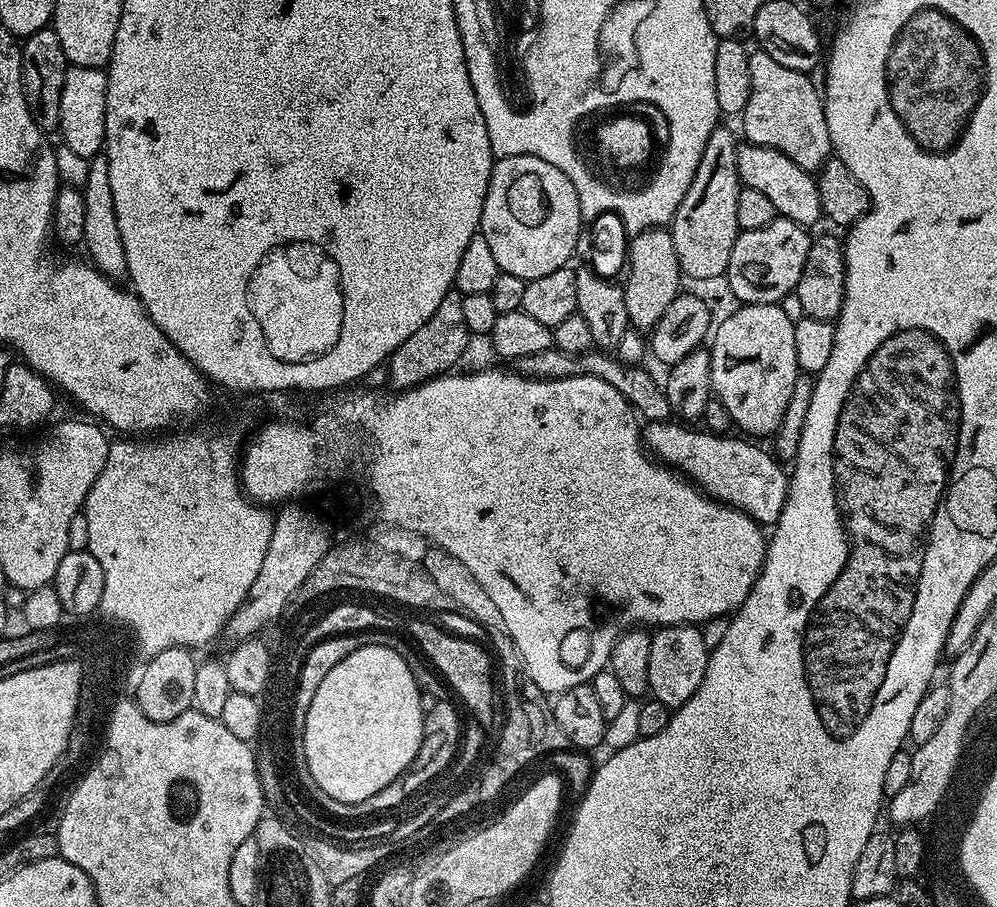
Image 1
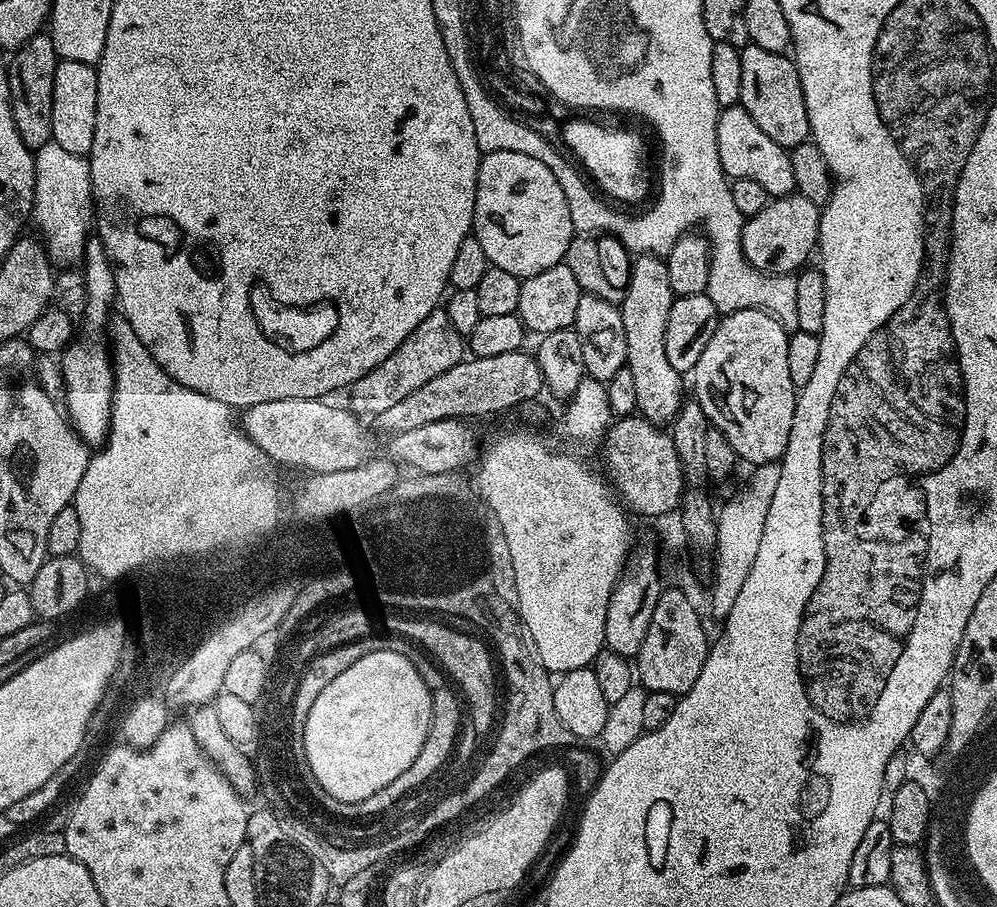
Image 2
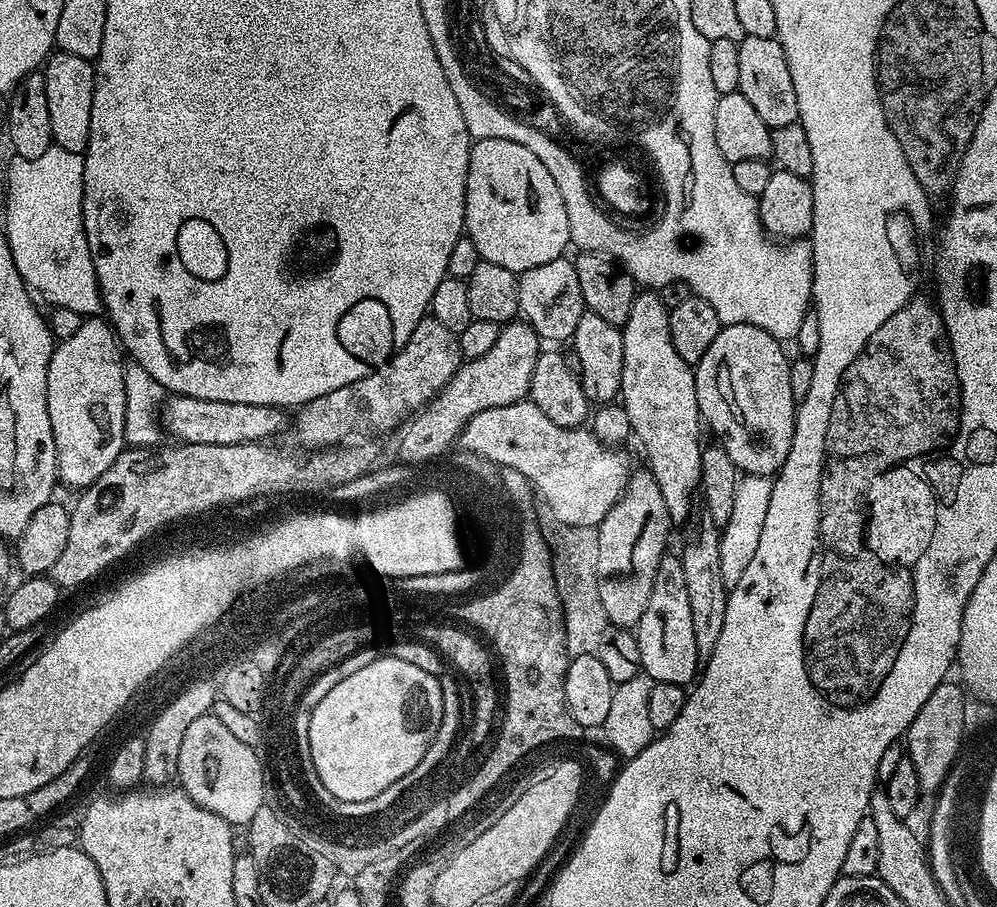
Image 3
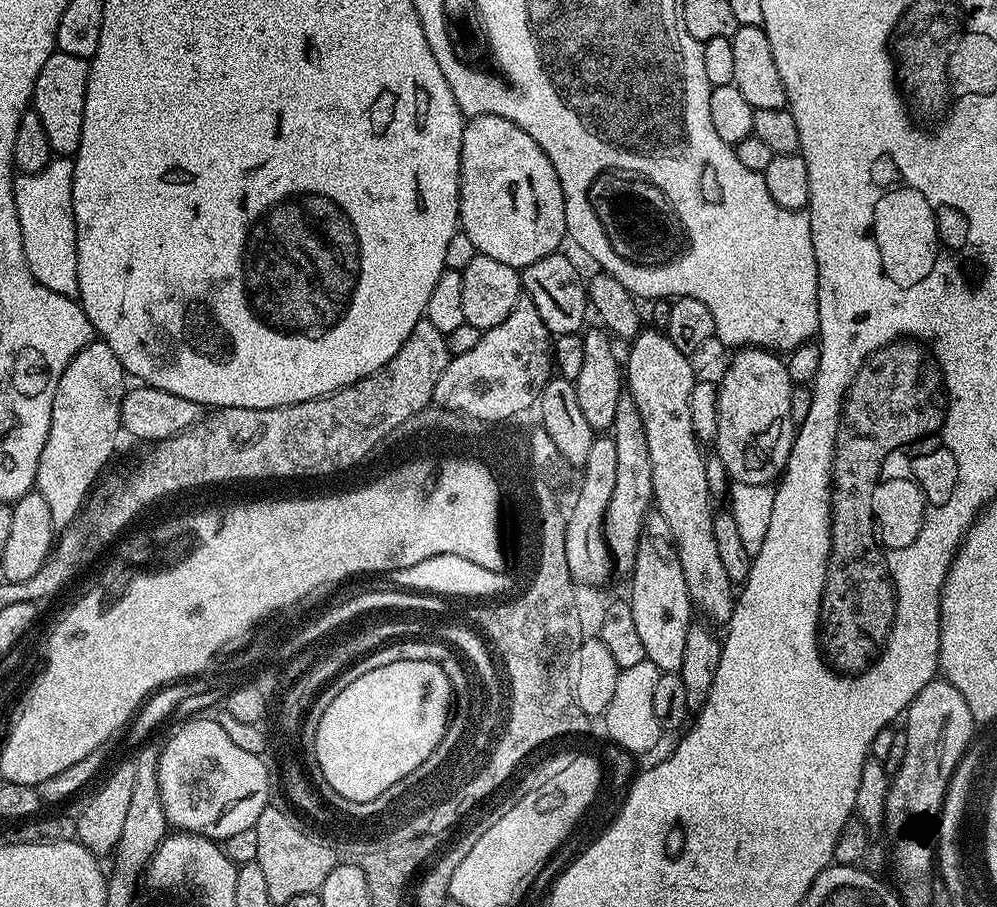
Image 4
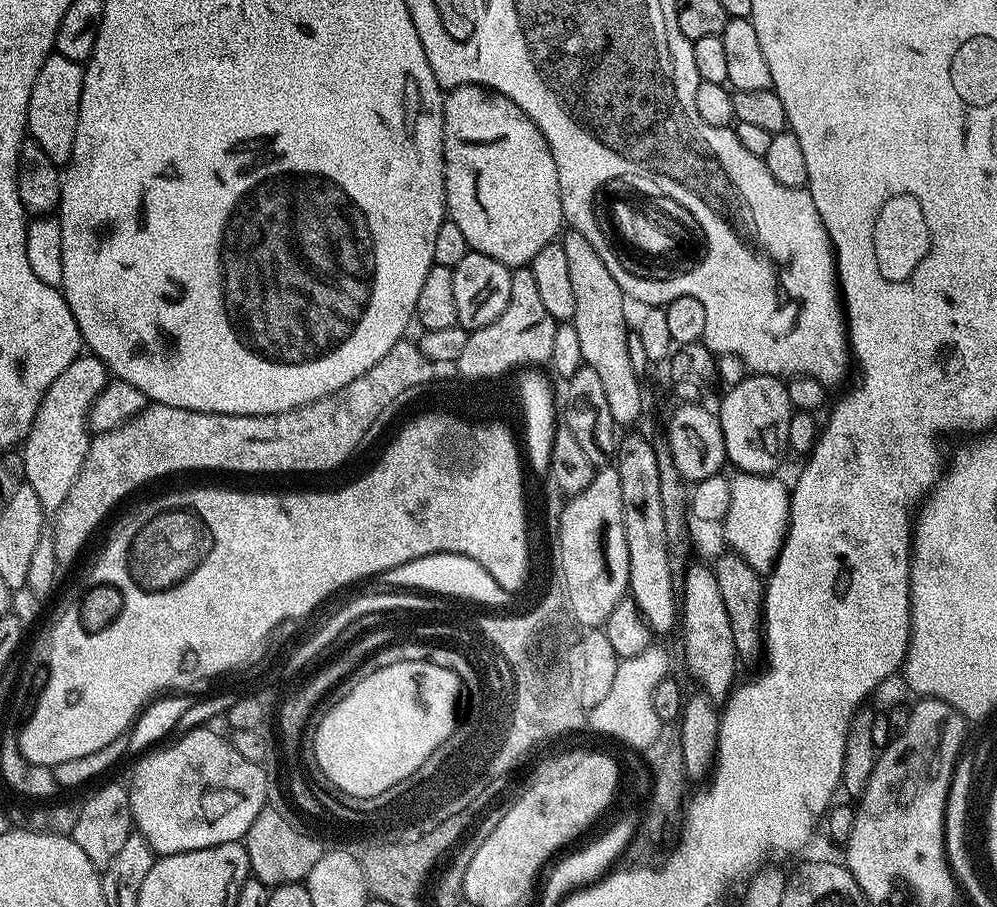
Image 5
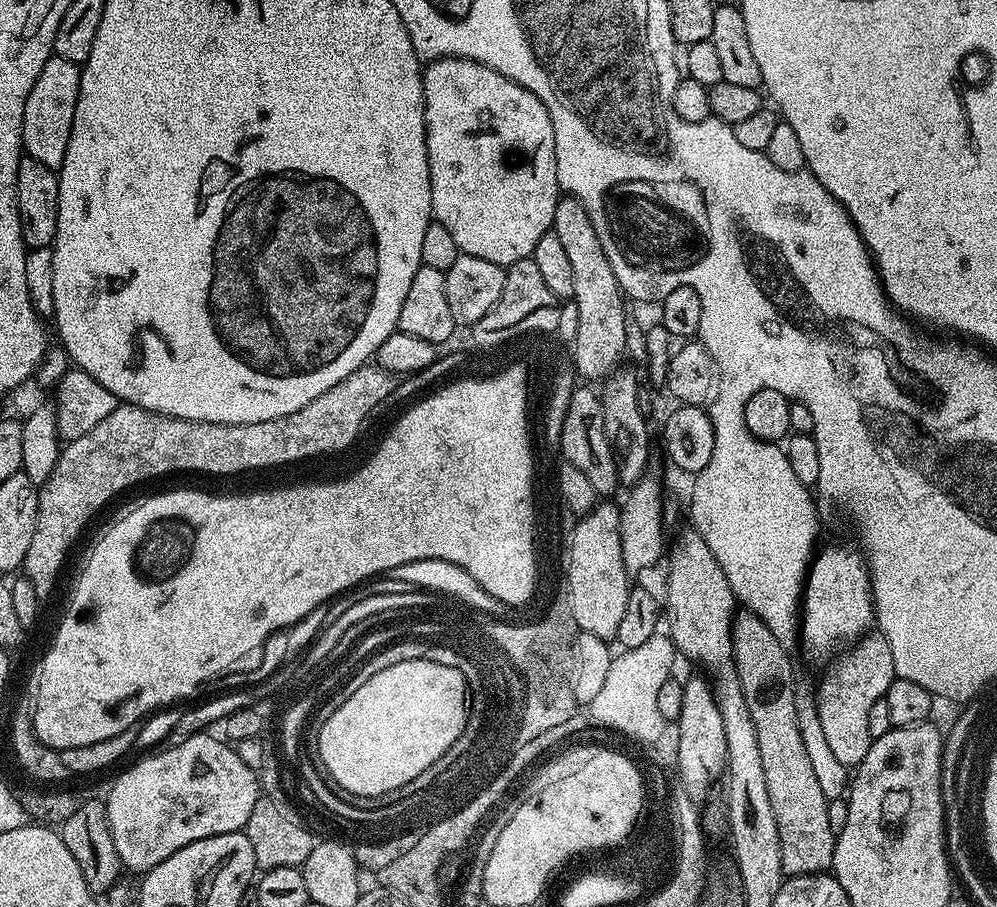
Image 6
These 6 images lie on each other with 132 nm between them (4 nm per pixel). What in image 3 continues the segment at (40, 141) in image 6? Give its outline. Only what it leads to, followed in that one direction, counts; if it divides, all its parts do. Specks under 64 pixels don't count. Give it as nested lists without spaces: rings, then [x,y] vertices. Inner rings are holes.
[[[53,51],[43,65],[46,82],[46,103],[50,106],[50,126],[53,145],[62,150],[84,153],[88,148],[90,110],[96,85],[96,69],[93,61],[78,58],[78,54]]]

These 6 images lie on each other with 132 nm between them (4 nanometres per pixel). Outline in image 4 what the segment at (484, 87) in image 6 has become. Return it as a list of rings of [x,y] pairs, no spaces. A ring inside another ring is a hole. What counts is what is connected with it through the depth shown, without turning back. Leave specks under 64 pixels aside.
[[[474,116],[465,123],[462,134],[462,154],[460,155],[459,227],[466,234],[466,238],[470,238],[470,242],[474,242],[479,255],[495,258],[498,262],[506,262],[506,266],[517,270],[523,270],[526,266],[538,262],[538,258],[546,258],[552,252],[561,251],[562,245],[560,243],[565,243],[568,231],[566,230],[566,206],[564,205],[560,179],[550,162],[550,158],[542,150],[542,146],[538,146],[538,142],[534,142],[534,138],[530,138],[530,134],[526,134],[526,130],[522,130],[522,126],[518,126],[501,116]]]

